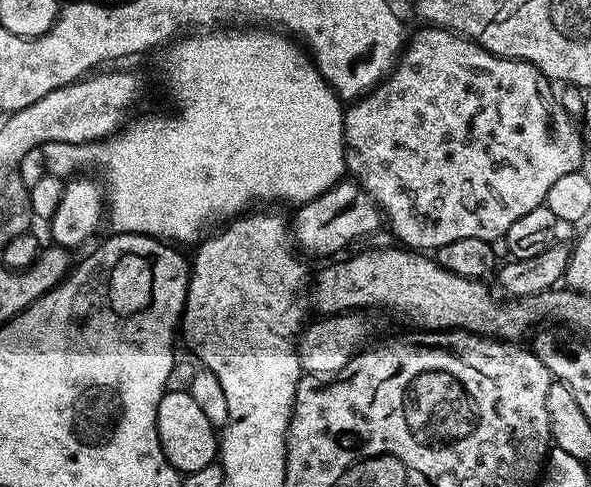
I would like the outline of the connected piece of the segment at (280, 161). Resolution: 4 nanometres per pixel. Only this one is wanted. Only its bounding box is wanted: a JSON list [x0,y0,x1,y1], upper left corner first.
[41,29,345,245]

